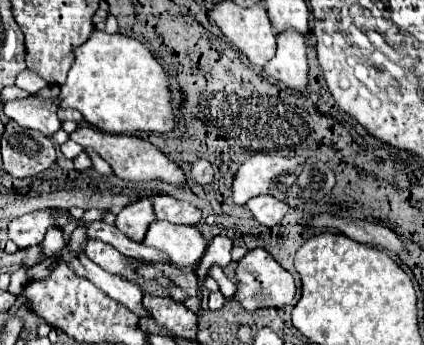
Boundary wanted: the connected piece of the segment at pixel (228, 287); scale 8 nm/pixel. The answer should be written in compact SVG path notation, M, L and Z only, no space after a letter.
M214 265L211 268L210 277L218 282L220 286L220 291L221 293L223 293L223 297L225 297L225 299L231 299L231 297L235 297L235 293L237 293L237 287L235 283L233 283L226 277L223 271L221 271L221 277L213 277L213 269L217 269L217 267L220 266Z

